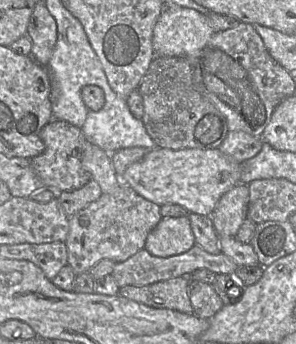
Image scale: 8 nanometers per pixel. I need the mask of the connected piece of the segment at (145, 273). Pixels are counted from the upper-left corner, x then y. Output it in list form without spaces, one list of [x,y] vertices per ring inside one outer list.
[[[195,244],[192,248],[184,253],[166,258],[154,256],[143,248],[129,257],[127,260],[116,263],[111,274],[118,286],[121,288],[128,285],[150,285],[159,281],[168,280],[170,278],[191,274],[197,269],[208,269],[214,274],[222,273],[234,275],[235,271],[238,269],[238,265],[222,252],[210,254],[202,249],[199,245]]]

